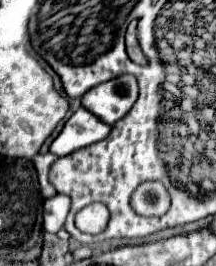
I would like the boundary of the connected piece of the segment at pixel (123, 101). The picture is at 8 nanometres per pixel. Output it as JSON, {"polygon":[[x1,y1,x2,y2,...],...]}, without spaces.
{"polygon":[[118,75,106,83,100,83,84,93,82,105,100,117,104,123,114,125,122,115,130,111,138,99,138,81,134,75]]}

